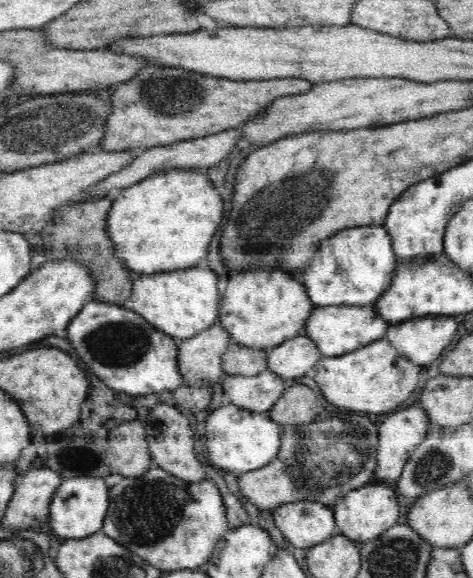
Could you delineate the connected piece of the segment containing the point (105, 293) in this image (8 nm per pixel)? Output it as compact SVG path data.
M94 197L60 205L57 211L46 217L46 225L39 234L48 260L76 260L92 271L90 277L95 280L92 300L125 305L131 295L136 275L123 265L106 231L106 220L112 202L108 197Z

